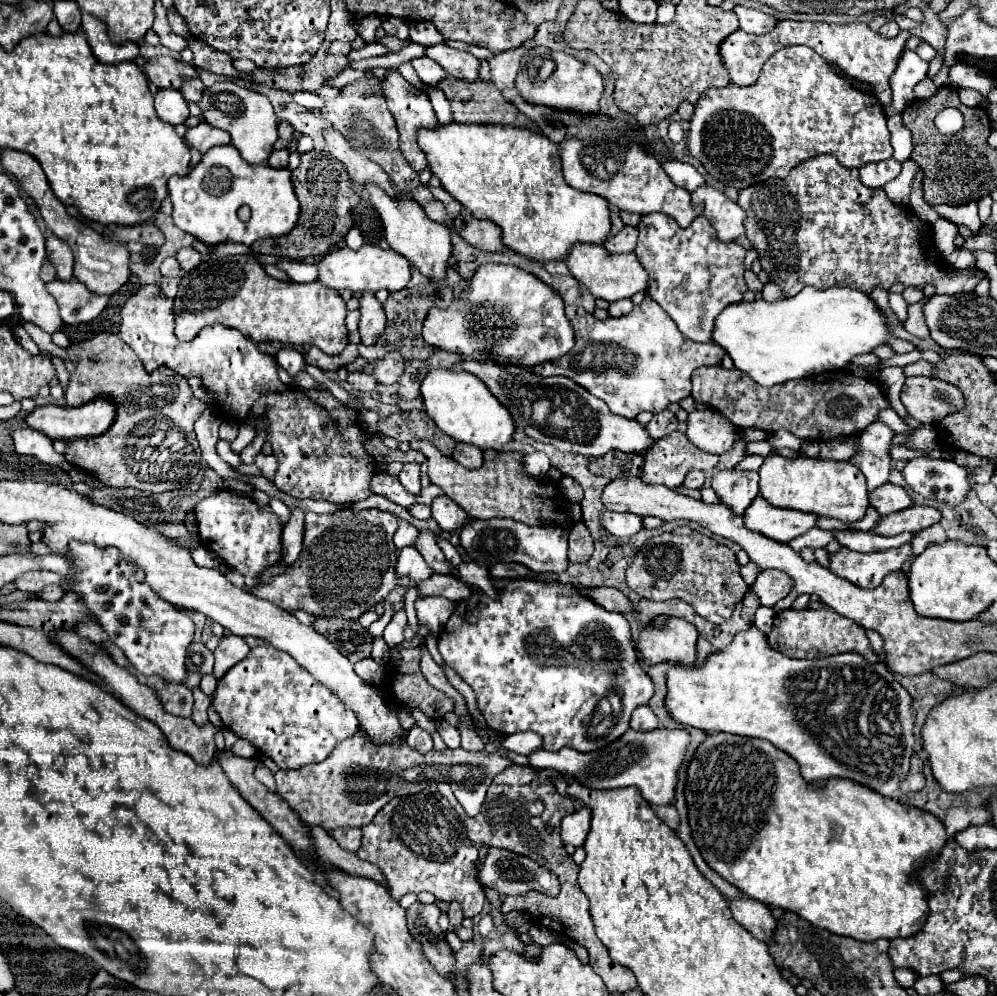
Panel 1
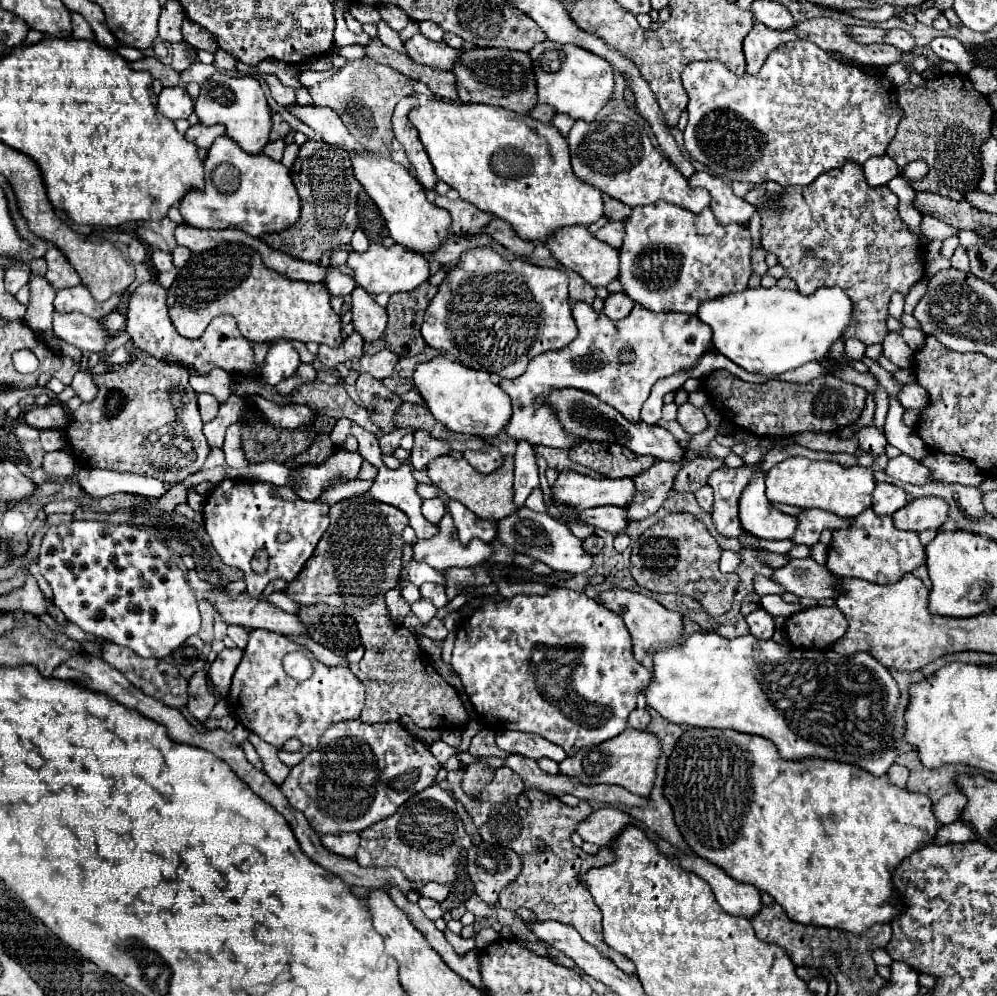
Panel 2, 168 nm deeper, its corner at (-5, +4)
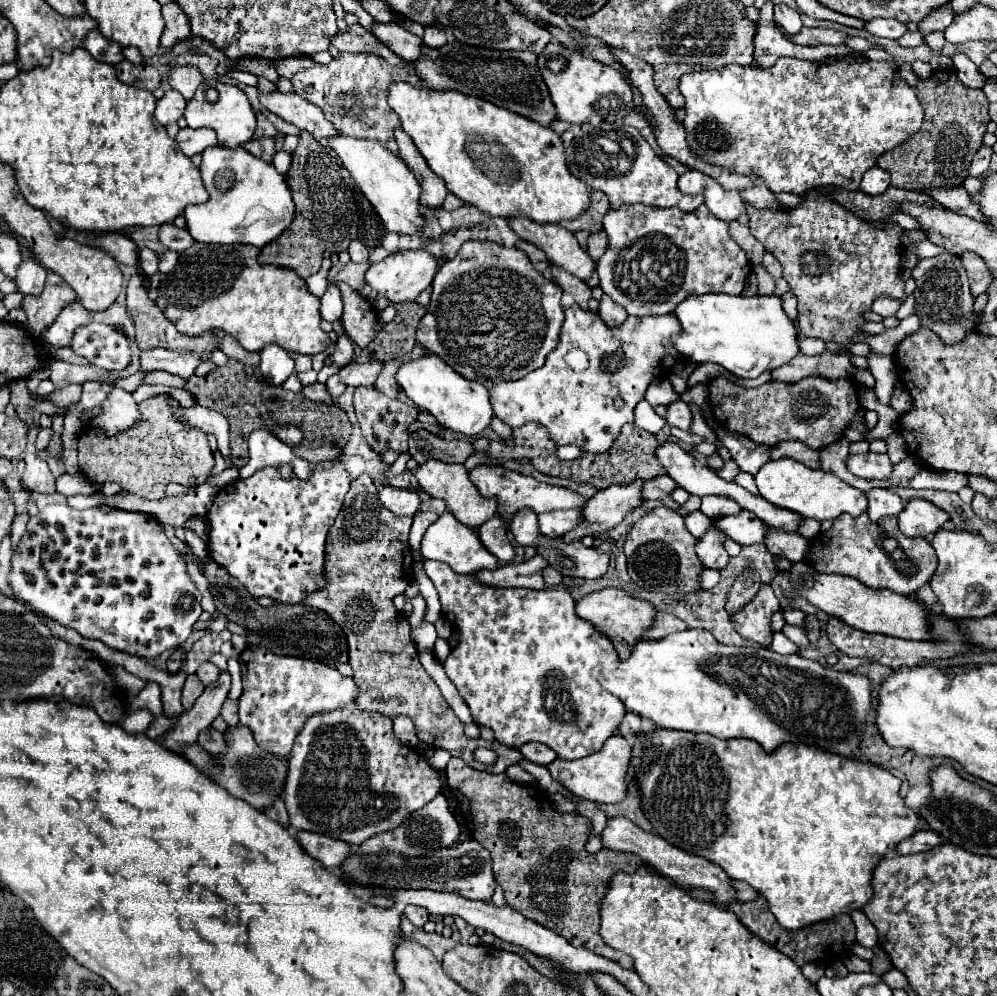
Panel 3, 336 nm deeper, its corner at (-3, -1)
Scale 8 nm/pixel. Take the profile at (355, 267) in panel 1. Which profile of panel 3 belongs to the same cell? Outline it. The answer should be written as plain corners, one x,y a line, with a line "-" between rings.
397,251
383,261
375,263
369,267
365,279
367,285
373,287
377,293
387,295
393,303
405,303
405,301
415,301
421,291
425,291
433,277
437,273
437,259
427,253
427,251

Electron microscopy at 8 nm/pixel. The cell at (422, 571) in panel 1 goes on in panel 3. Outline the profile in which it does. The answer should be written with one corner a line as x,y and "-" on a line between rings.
445,511
423,535
421,555
425,559
437,559
437,561
447,563
455,573
477,573
481,569
497,567
497,559
483,547
479,535
475,531
471,531
469,527
465,527
463,523
459,523
453,517
453,513
449,513
449,511

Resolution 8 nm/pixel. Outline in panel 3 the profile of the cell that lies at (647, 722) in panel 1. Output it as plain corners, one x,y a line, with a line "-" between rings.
625,713
621,725
617,727
617,731
619,731
623,737
635,735
639,729
641,729
641,717
635,715
635,713

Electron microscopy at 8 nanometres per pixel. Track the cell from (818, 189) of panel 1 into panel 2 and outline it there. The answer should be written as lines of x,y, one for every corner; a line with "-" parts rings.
847,160
847,162
843,164
843,168
823,172
823,174
821,174
813,184
809,184
809,186
781,186
781,184
777,184
777,182
761,182
761,184
755,184
755,186
747,192
745,200
751,202
751,204
757,208
759,216
761,216
761,244
763,244
765,252
771,252
771,254
777,256
777,262
785,268
785,276
789,276
789,278
793,278
793,280
797,282
797,290
799,290
801,294
813,294
813,292
815,292
817,288
821,288
821,286
841,286
841,288
845,290
845,294
853,300
853,304
857,304
857,324
853,324
853,328
849,328
849,338
857,338
857,340
861,340
865,346
881,344
883,338
885,338
885,334
889,332
887,326
885,326
885,320
887,320
887,316
889,316
889,312
887,312
887,310
889,310
889,296
891,296
893,292
907,294
913,284
917,284
919,280
923,280
923,270
925,270
925,260
923,260
923,258
925,258
925,250
923,250
923,246
921,246
921,252
919,252
919,242
921,242
919,236
913,234
913,232
909,230
909,226
901,220
899,210
897,210
897,206
899,206
897,196
895,196
887,186
877,186
877,188
869,186
867,180
865,180
863,168
861,168
859,164

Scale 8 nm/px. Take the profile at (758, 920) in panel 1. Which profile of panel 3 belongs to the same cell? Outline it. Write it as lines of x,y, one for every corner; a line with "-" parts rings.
627,817
609,819
607,827
601,833
601,841
603,841
603,847
607,847
607,849
629,851
629,853
639,855
645,863
649,863
653,869
657,869
661,875
665,875
669,879
675,879
679,883
693,885
693,887
703,887
703,889
715,893
717,905
721,905
721,907
727,907
731,901
737,901
735,891
731,889
731,879
727,877
727,873
719,865
715,865
715,863
711,863
703,857
697,857
697,855
691,855
691,853
685,853
685,851
673,847
663,837
659,837
655,833
649,833
649,831
643,831
641,827
631,823

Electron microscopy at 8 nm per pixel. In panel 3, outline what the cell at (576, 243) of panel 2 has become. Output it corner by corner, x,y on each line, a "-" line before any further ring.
513,215
505,221
523,241
529,241
537,245
541,251
545,251
547,259
553,265
561,265
561,269
577,275
583,281
589,279
595,271
595,261
587,257
587,253
577,243
575,235
565,227
541,225
525,215

